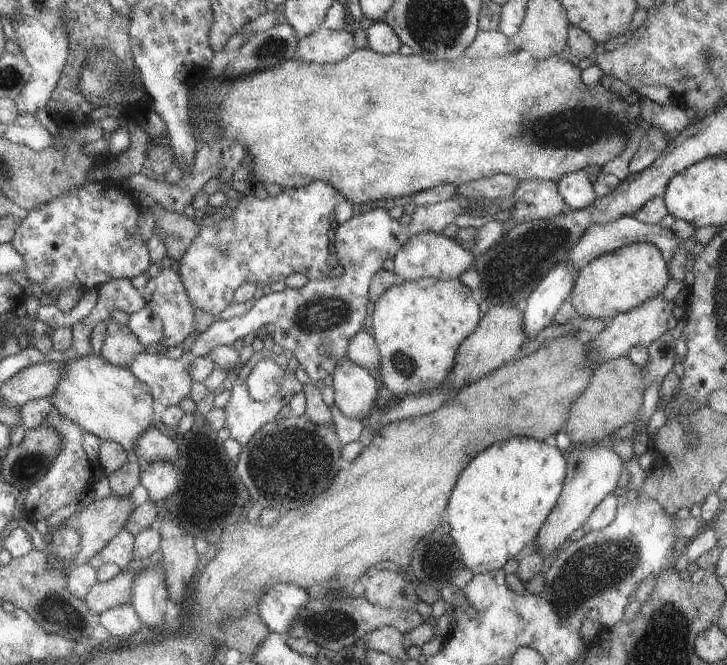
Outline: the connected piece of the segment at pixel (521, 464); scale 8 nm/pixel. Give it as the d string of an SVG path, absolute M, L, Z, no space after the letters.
M530 437L510 438L478 453L460 474L442 516L444 524L450 527L450 536L459 548L465 568L470 568L474 575L500 571L510 558L518 557L519 552L535 540L560 496L567 464L559 448Z

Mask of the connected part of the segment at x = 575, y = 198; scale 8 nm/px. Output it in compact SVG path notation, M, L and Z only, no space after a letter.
M584 169L565 174L556 183L568 209L580 210L589 207L597 199L593 182L590 182Z

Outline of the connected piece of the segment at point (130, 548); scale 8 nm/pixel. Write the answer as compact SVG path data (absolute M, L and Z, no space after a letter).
M128 529L122 530L112 543L108 544L102 552L99 552L90 564L97 569L102 568L102 564L117 564L122 570L130 566L130 562L134 560L134 553L136 552L137 536Z

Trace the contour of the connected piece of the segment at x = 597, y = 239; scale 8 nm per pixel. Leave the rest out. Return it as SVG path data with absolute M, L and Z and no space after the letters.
M633 216L622 217L608 224L592 225L587 232L582 235L582 238L569 250L565 262L569 269L579 274L579 270L582 270L583 266L586 266L591 260L598 258L601 254L632 243L656 245L656 248L661 252L662 258L664 258L666 262L670 262L670 259L678 252L678 248L680 248L684 242L670 229L662 227L659 224L651 225L643 223L642 221L636 220Z

